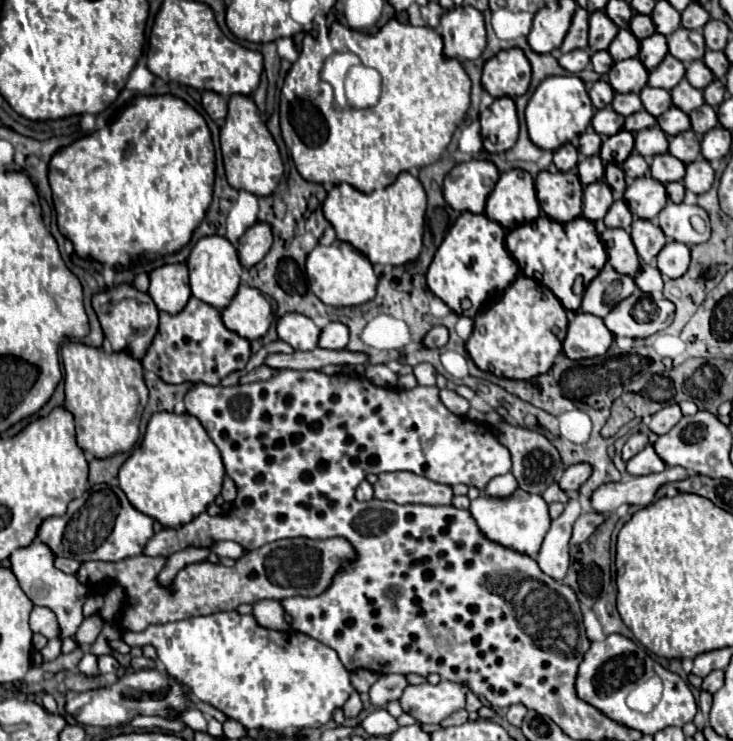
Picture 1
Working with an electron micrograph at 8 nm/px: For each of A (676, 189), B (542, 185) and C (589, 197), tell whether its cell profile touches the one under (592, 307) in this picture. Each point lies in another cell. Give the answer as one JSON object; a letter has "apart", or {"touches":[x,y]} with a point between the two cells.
{"A":"apart","B":"apart","C":"apart"}

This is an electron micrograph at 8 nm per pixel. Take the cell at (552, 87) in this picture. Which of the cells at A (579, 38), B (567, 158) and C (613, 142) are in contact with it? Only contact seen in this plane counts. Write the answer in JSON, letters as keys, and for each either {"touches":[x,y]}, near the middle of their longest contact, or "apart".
{"A":"apart","B":{"touches":[563,144]},"C":"apart"}

